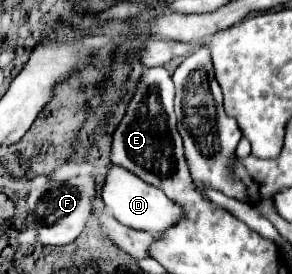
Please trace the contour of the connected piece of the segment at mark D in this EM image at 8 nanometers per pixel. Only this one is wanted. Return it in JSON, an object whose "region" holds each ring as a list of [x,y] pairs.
{"region":[[[116,165],[110,167],[106,185],[102,187],[100,195],[102,195],[106,211],[110,215],[114,215],[120,223],[124,223],[128,227],[134,227],[134,229],[140,229],[140,231],[164,233],[184,219],[184,209],[180,205],[172,203],[162,189],[140,181],[136,175],[132,175],[130,171],[124,171]]]}

